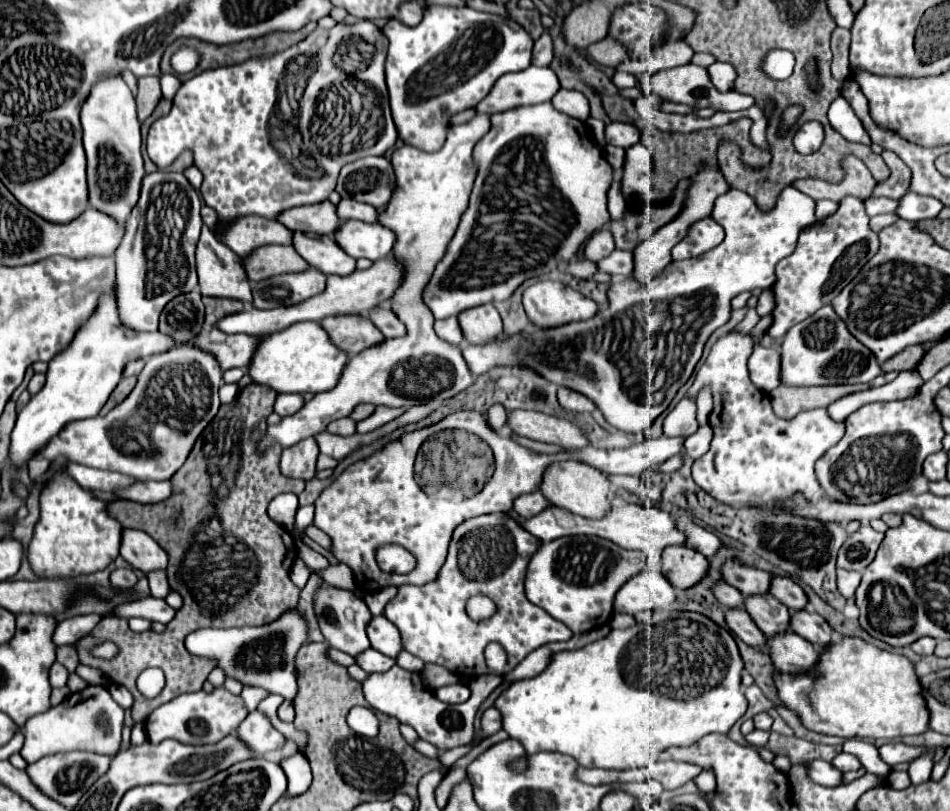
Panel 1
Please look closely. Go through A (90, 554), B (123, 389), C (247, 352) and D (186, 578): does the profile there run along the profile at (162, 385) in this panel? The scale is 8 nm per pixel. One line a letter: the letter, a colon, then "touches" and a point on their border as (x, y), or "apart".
A: touches (60, 457)
B: touches (123, 400)
C: touches (209, 353)
D: touches (195, 442)

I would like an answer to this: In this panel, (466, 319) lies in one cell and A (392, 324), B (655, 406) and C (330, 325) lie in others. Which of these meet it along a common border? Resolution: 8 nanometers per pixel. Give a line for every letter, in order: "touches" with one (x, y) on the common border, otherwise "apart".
A: apart
B: touches (483, 342)
C: apart

